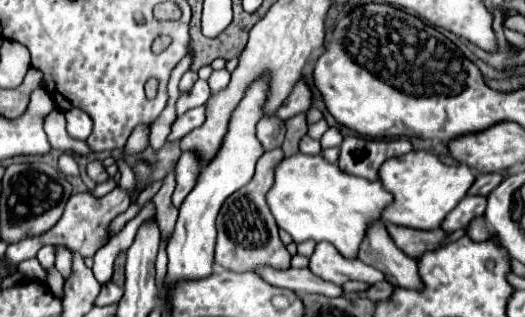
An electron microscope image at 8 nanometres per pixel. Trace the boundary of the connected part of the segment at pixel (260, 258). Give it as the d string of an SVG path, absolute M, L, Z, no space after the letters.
M282 148L264 152L256 164L256 174L252 176L252 180L246 186L242 186L238 192L228 196L226 204L222 204L216 218L216 228L218 228L216 262L222 268L232 272L250 272L260 266L272 266L278 270L290 268L290 254L278 236L276 220L266 202L266 194L274 186L276 166L282 158L284 158Z

